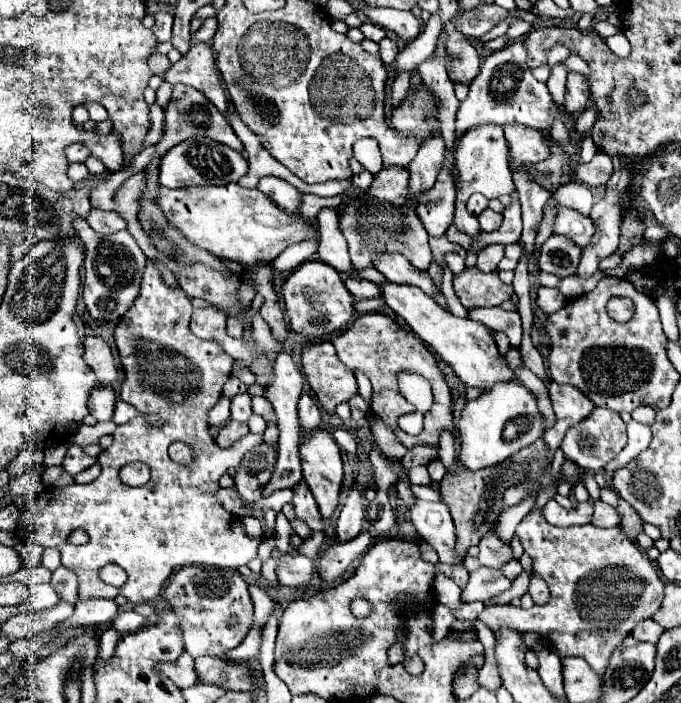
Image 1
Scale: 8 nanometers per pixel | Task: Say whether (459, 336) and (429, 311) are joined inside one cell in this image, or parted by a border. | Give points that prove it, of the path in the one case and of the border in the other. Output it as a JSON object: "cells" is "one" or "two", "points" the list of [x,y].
{"cells":"one","points":[[444,324]]}

